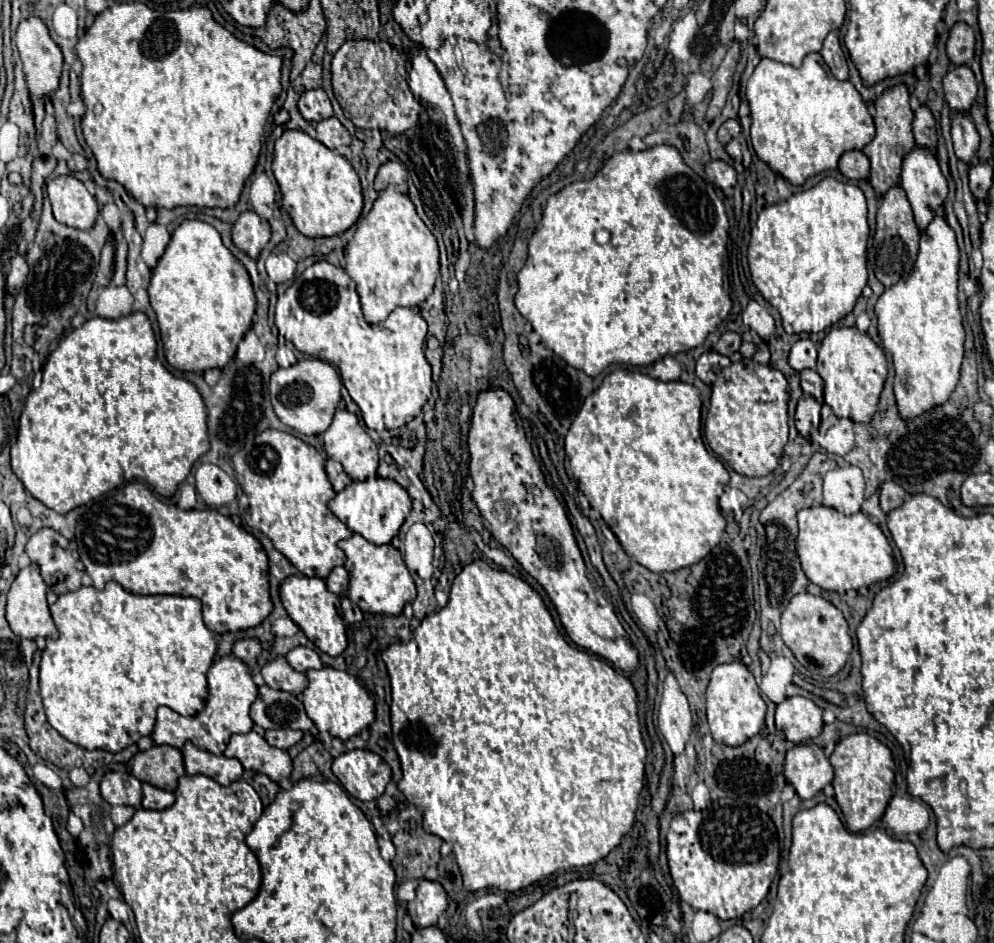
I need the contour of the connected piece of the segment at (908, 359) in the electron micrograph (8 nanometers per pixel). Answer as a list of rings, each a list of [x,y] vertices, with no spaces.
[[[934,213],[934,219],[920,231],[920,251],[914,271],[888,287],[878,303],[878,335],[882,347],[894,361],[894,393],[904,419],[912,419],[938,403],[944,403],[954,391],[964,355],[964,325],[958,307],[958,263],[960,251],[956,235],[946,219]]]

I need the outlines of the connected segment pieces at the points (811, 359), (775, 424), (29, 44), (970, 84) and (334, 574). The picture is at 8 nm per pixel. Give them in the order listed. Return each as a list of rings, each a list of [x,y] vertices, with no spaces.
[[[798,339],[788,355],[788,363],[792,369],[812,369],[816,365],[816,345],[810,339]]]
[[[752,359],[732,363],[712,383],[712,399],[704,423],[710,449],[740,475],[764,477],[772,473],[780,465],[788,441],[788,399],[790,385],[772,365],[760,365]]]
[[[30,17],[18,25],[16,31],[16,47],[24,65],[24,75],[26,75],[26,85],[30,91],[30,97],[36,99],[50,99],[50,95],[58,89],[60,85],[60,75],[62,75],[62,51],[60,47],[52,41],[48,27],[44,25],[42,19]]]
[[[952,67],[944,77],[944,97],[952,113],[970,113],[978,85],[970,67]]]
[[[334,567],[326,577],[326,587],[336,595],[344,595],[348,591],[348,571],[344,567]]]

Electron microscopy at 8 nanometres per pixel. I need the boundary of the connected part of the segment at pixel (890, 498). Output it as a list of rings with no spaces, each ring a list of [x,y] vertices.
[[[886,481],[880,487],[880,507],[882,507],[882,511],[888,513],[890,509],[900,507],[900,503],[904,503],[904,497],[906,497],[906,491],[898,483]]]

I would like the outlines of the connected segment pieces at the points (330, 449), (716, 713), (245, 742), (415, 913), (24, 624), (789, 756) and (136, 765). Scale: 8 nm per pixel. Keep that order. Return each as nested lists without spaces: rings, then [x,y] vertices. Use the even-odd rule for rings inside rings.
[[[346,409],[336,411],[330,429],[324,433],[324,451],[330,459],[342,463],[344,471],[356,481],[376,475],[378,447],[360,427],[358,417]]]
[[[740,661],[724,663],[712,671],[712,677],[706,689],[706,711],[708,711],[708,725],[712,731],[712,737],[718,743],[736,747],[746,743],[750,737],[758,735],[758,731],[764,727],[766,703],[760,695],[754,675],[748,671],[744,663]]]
[[[250,731],[244,735],[232,735],[224,755],[236,757],[244,769],[264,773],[276,783],[282,777],[290,777],[292,773],[290,755],[284,749],[268,745],[266,739],[256,731]]]
[[[422,879],[416,889],[416,899],[408,903],[408,915],[412,923],[420,927],[430,927],[438,923],[438,917],[448,909],[448,897],[438,881]]]
[[[32,563],[32,565],[20,569],[16,579],[12,581],[12,587],[8,591],[8,603],[6,603],[6,619],[12,627],[12,631],[16,631],[16,635],[26,637],[26,639],[36,639],[36,637],[56,639],[58,629],[52,621],[48,601],[46,601],[46,593],[48,593],[48,585],[44,583],[44,579],[40,575],[38,565]]]
[[[800,743],[786,753],[784,775],[802,799],[812,799],[832,783],[834,769],[818,745]]]
[[[154,745],[148,751],[138,751],[128,761],[128,773],[164,791],[174,791],[178,779],[186,775],[180,749],[170,745]]]

